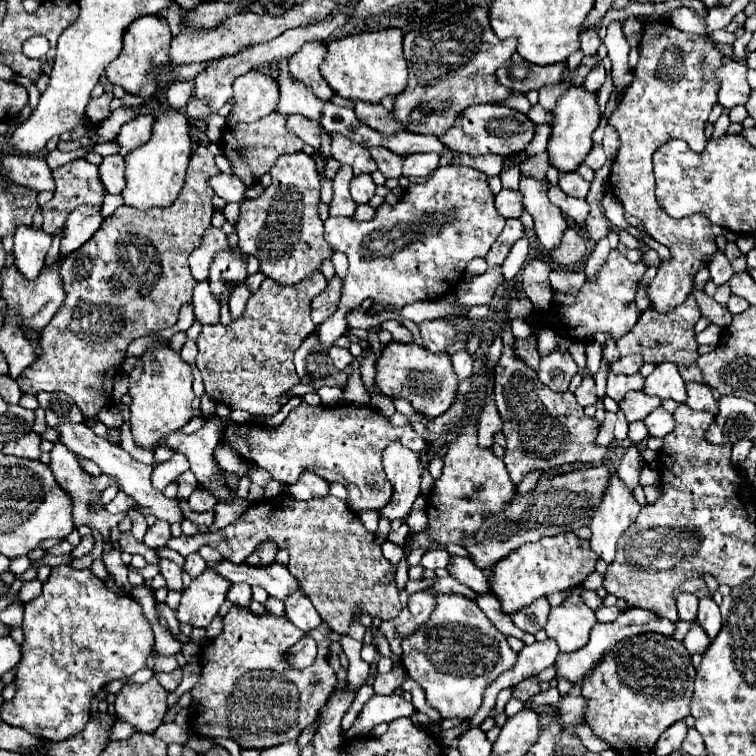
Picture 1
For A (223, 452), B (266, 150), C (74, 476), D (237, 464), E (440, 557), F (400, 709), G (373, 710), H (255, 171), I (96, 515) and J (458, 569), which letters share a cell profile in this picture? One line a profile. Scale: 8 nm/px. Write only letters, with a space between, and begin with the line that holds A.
A D
B H
C I
E
F G
J

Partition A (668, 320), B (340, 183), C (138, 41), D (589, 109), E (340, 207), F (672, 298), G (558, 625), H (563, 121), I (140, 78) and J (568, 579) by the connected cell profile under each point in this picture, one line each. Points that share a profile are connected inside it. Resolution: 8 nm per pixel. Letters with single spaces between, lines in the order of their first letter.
A
B E
C I
D H
F
G
J

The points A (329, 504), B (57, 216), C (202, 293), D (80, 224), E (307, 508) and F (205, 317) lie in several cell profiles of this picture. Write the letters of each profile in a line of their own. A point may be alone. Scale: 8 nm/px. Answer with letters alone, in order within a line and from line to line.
A E
B
C F
D

